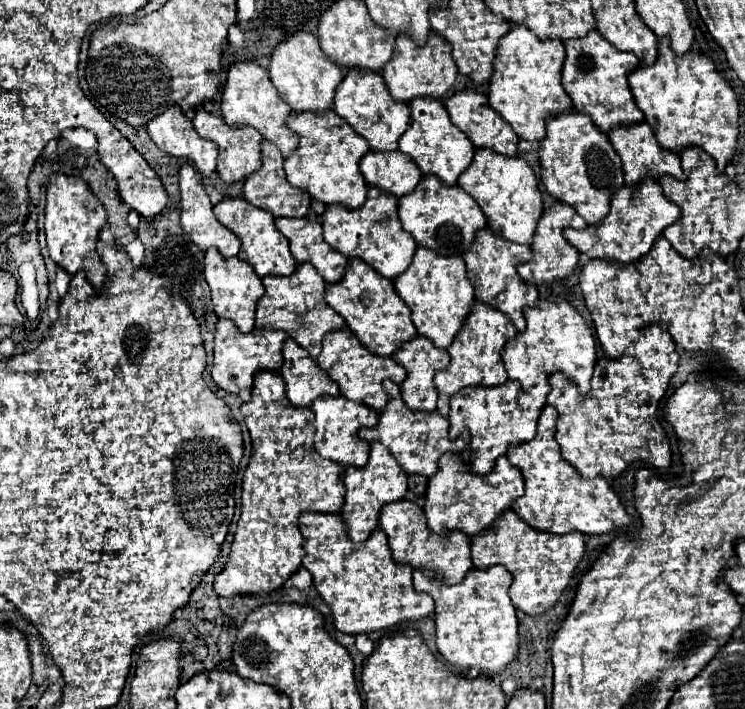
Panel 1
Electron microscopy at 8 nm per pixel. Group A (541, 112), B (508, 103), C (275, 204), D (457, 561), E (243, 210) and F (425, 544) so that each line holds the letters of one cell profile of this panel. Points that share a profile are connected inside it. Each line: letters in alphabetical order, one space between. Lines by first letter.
A B
C
D F
E

